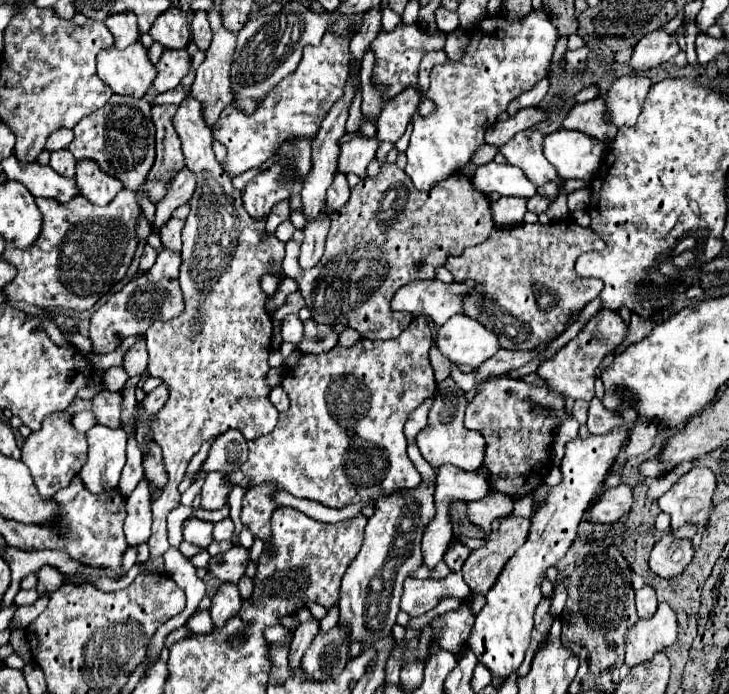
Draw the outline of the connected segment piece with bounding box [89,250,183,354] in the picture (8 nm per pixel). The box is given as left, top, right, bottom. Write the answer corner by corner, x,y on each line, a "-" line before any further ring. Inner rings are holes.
161,250
157,254
157,262
147,272
137,272
129,284
123,286
117,294
111,294
109,302
97,310
97,316
91,316
89,340
93,344
95,354
109,354
121,346
121,342
129,336
143,336
147,328
161,320
169,322
183,312
183,292
179,286
179,266
181,254
173,250

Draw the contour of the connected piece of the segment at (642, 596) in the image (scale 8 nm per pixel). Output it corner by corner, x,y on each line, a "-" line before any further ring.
643,586
641,590
637,590
635,600
637,600
639,618
651,618
655,614
657,598
655,598
655,590
651,586

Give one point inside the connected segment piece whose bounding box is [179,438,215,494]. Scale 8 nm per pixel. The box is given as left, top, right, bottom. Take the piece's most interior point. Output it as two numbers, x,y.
194,466

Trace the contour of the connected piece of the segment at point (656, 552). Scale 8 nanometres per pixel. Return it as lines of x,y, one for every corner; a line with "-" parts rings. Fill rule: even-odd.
667,532
661,540
655,542
649,558
649,566
655,574
663,578
677,576
693,558
693,546
689,540
679,540

